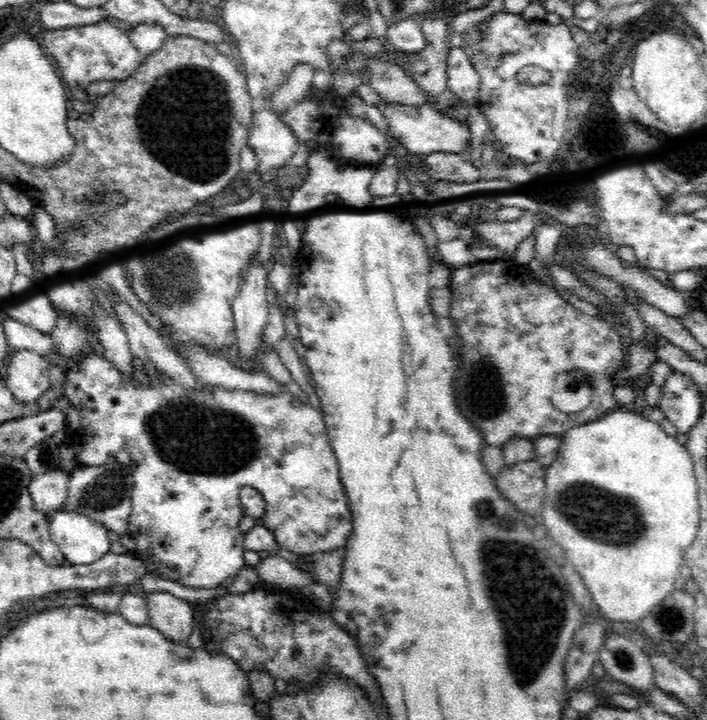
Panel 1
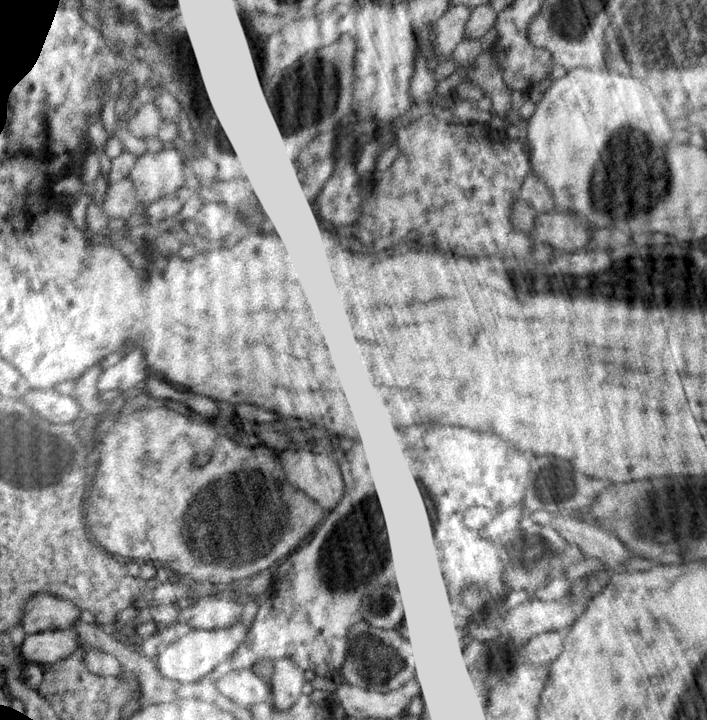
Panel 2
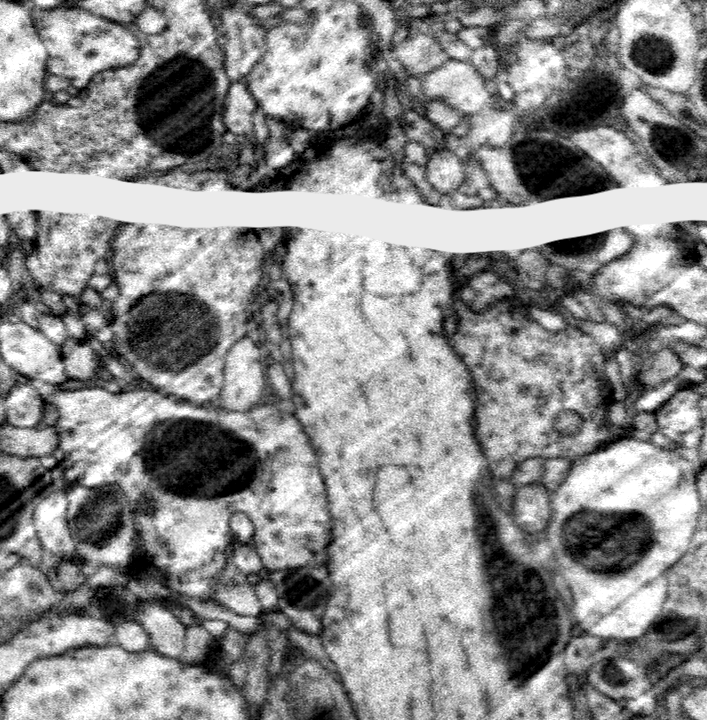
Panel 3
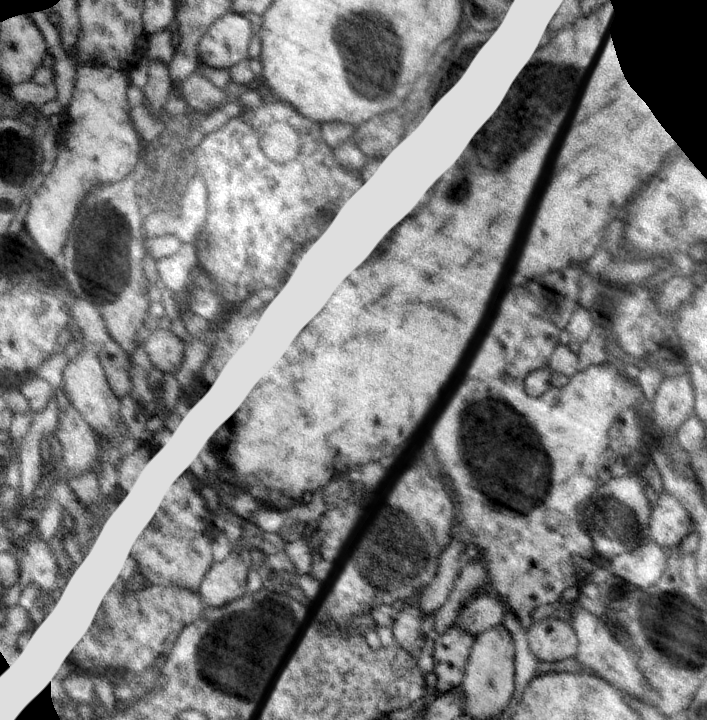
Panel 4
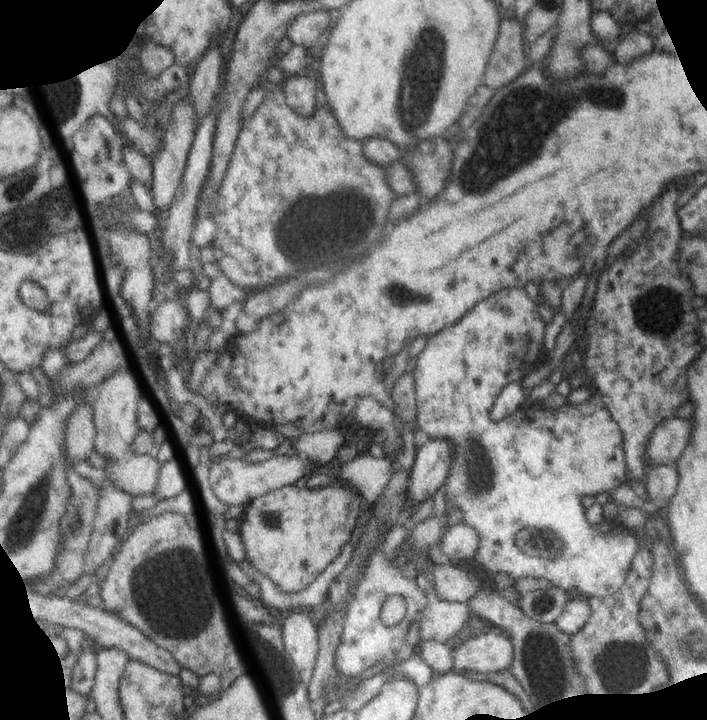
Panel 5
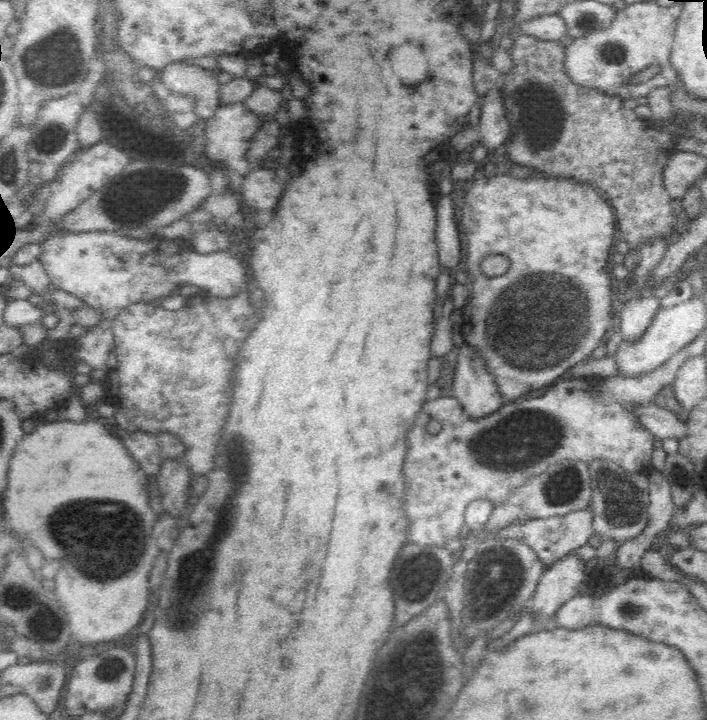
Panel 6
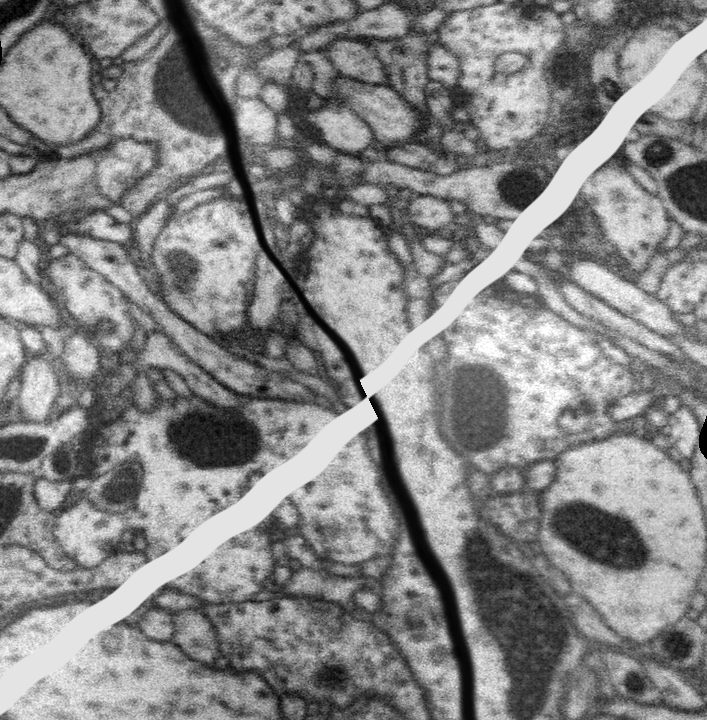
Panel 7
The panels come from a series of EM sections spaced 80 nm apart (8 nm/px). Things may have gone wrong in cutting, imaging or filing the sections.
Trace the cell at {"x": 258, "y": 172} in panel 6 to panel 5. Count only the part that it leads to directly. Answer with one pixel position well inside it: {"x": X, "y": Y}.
{"x": 169, "y": 320}

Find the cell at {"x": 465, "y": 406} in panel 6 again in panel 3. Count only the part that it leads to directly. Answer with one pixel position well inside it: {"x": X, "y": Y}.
{"x": 244, "y": 380}

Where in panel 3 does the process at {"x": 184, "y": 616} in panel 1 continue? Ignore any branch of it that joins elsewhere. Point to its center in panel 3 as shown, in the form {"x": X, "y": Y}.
{"x": 166, "y": 635}

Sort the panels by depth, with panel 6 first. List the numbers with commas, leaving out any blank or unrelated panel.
6, 2, 3, 4, 1, 7, 5

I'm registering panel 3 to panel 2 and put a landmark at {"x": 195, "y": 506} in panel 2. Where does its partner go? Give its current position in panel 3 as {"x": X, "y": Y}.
{"x": 171, "y": 298}

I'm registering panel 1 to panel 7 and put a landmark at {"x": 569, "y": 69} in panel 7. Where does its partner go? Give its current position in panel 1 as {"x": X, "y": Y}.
{"x": 586, "y": 87}

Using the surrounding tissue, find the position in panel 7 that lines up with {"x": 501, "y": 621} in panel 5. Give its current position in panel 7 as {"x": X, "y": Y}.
{"x": 66, "y": 422}

